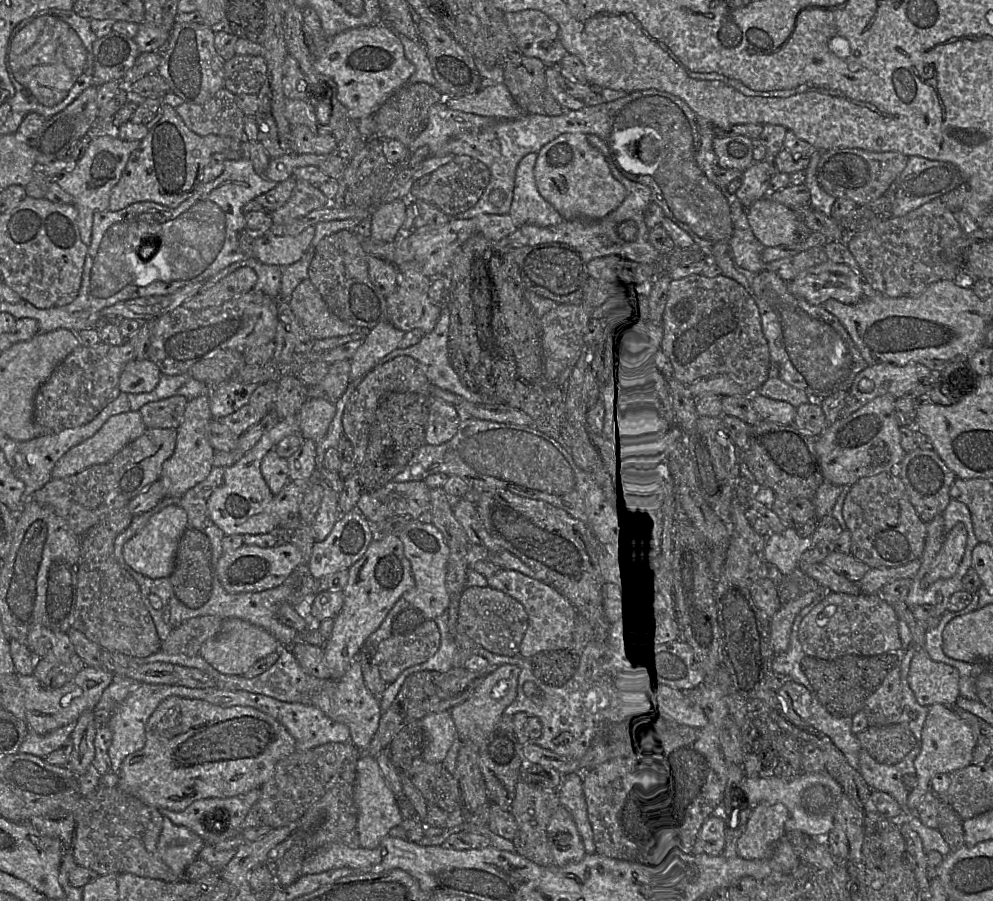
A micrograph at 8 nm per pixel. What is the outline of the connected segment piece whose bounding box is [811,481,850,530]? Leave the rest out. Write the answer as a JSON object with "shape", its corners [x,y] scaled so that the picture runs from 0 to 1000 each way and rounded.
{"shape":[[[829,535],[817,555],[823,576],[838,572],[846,582],[848,588],[853,586],[849,575],[849,559],[856,539],[845,539]]]}

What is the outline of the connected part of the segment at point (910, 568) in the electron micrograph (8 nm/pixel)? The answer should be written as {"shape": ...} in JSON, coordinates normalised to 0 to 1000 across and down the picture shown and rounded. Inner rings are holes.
{"shape":[[[923,620],[904,629],[876,630],[865,644],[864,649],[868,658],[885,658],[888,651],[905,643],[919,643],[927,628],[927,622]]]}

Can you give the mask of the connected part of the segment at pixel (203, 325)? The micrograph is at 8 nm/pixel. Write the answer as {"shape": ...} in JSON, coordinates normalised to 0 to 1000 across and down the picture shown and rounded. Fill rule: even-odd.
{"shape":[[[252,322],[223,339],[205,343],[192,344],[179,340],[170,347],[157,353],[156,363],[152,372],[150,398],[159,406],[162,415],[188,415],[197,402],[215,395],[221,388],[232,386],[245,393],[248,387],[259,386],[276,378],[279,361],[280,332],[257,322]]]}

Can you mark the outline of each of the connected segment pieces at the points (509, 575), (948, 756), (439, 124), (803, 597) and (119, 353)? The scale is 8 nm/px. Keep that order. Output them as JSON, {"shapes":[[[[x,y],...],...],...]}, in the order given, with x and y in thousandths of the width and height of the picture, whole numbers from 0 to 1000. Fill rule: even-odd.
{"shapes":[[[[505,632],[489,642],[491,650],[518,664],[530,678],[531,697],[523,716],[523,727],[532,730],[546,723],[575,719],[581,678],[568,661],[550,647],[519,633]]],[[[951,781],[936,784],[928,809],[927,835],[920,844],[923,870],[915,879],[913,895],[916,901],[922,901],[933,880],[938,877],[937,868],[943,859],[957,859],[978,848],[982,827],[983,818],[979,808],[963,792],[959,784]]],[[[660,99],[644,100],[615,113],[588,118],[582,122],[569,122],[562,129],[527,125],[515,133],[456,122],[446,111],[433,118],[429,142],[411,164],[415,171],[422,163],[431,162],[433,174],[470,172],[491,186],[492,198],[486,215],[477,229],[460,240],[472,243],[483,238],[513,238],[522,180],[533,170],[541,170],[548,160],[567,148],[597,149],[609,156],[618,180],[628,194],[638,202],[653,206],[657,224],[665,229],[672,242],[696,262],[714,289],[726,299],[727,306],[749,319],[765,347],[767,367],[778,404],[777,417],[782,417],[791,425],[810,434],[815,443],[816,440],[823,440],[830,444],[845,434],[855,434],[862,417],[875,407],[853,366],[841,351],[828,340],[817,339],[798,327],[794,322],[794,314],[774,300],[768,291],[767,280],[771,274],[761,265],[756,255],[752,231],[740,215],[733,213],[732,206],[719,193],[719,188],[723,184],[723,176],[718,166],[718,154],[721,152],[719,139],[702,128],[682,107]]],[[[825,651],[823,655],[806,659],[798,667],[791,669],[782,680],[774,687],[775,710],[780,726],[787,726],[795,719],[798,693],[808,675],[816,670],[826,655],[833,653]]],[[[129,377],[120,384],[104,380],[95,385],[80,384],[55,408],[38,433],[34,452],[35,467],[55,482],[92,468],[120,440],[123,411],[135,398],[136,388]]]]}

